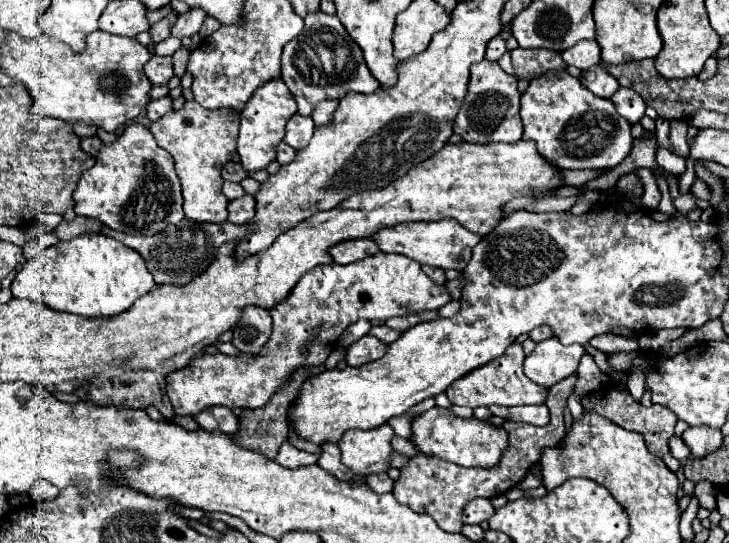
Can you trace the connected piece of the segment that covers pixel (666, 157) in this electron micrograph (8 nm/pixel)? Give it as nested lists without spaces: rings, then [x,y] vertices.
[[[658,147],[656,159],[658,159],[658,163],[662,163],[662,169],[668,171],[668,173],[678,173],[678,175],[682,175],[684,169],[686,169],[686,161],[684,161],[682,157],[676,157],[672,151],[668,151],[668,149],[664,149],[664,147]]]

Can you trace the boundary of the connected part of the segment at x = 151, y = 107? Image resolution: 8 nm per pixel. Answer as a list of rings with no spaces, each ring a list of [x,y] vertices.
[[[166,95],[166,97],[162,97],[162,99],[150,101],[150,103],[146,105],[146,111],[148,111],[148,119],[150,119],[150,121],[156,121],[156,119],[160,119],[162,115],[166,115],[166,113],[172,111],[172,99]]]

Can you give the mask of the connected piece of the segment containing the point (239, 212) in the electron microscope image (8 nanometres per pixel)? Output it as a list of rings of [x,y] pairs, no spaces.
[[[242,195],[232,199],[228,205],[228,221],[234,225],[250,223],[256,215],[256,199],[252,195]]]

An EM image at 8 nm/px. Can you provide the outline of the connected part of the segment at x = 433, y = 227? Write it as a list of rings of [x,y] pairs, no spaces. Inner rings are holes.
[[[428,221],[428,223],[404,223],[404,225],[380,229],[374,235],[374,239],[380,243],[380,249],[384,253],[402,253],[422,265],[460,271],[470,261],[472,247],[480,241],[481,237],[460,227],[456,221]]]

